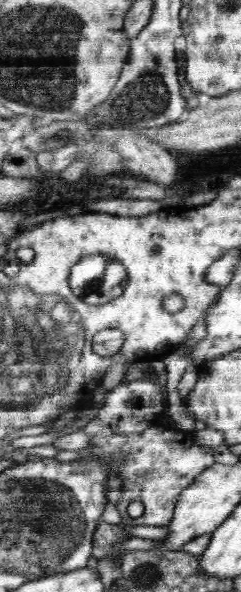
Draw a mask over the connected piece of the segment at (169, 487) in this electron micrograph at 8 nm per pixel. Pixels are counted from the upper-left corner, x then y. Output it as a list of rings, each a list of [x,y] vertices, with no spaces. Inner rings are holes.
[[[149,426],[147,428],[145,428],[145,430],[139,432],[139,434],[113,434],[113,436],[89,436],[89,441],[88,441],[88,445],[87,447],[91,448],[91,457],[94,457],[95,455],[113,455],[113,457],[115,457],[115,459],[117,457],[120,457],[120,454],[123,453],[123,457],[124,457],[124,452],[125,451],[133,451],[133,454],[131,454],[131,460],[130,462],[125,465],[125,460],[124,460],[124,466],[120,469],[120,477],[121,477],[121,481],[122,482],[122,494],[121,497],[119,498],[119,500],[117,500],[117,502],[115,503],[116,508],[118,509],[120,516],[122,517],[122,524],[125,525],[129,525],[129,526],[165,526],[167,524],[169,524],[169,522],[171,522],[171,518],[173,518],[173,512],[175,510],[175,506],[177,504],[177,502],[179,502],[179,496],[181,494],[181,492],[183,492],[183,490],[185,490],[185,488],[188,488],[188,486],[191,486],[191,484],[193,484],[193,482],[196,482],[196,479],[198,477],[200,477],[200,475],[206,470],[209,469],[210,467],[213,467],[216,463],[215,460],[213,459],[213,452],[212,450],[210,450],[208,447],[205,446],[195,446],[195,444],[193,444],[193,446],[189,446],[189,448],[183,448],[183,446],[181,446],[181,444],[179,444],[179,440],[175,440],[175,438],[193,438],[193,442],[195,442],[196,440],[196,436],[195,435],[190,435],[188,436],[189,432],[188,431],[179,431],[179,432],[174,432],[173,430],[167,428],[167,427],[155,427],[154,426]],[[134,500],[139,500],[139,502],[143,503],[144,506],[144,511],[143,514],[137,518],[132,518],[127,514],[127,506],[129,506],[129,504],[131,504],[131,502],[133,502]]]

